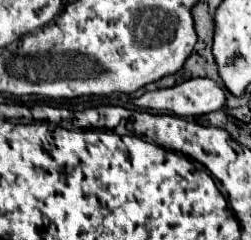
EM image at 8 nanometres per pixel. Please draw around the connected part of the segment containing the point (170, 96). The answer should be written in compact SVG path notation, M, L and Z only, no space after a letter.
M189 79L169 89L147 91L133 99L137 107L171 111L179 117L207 114L223 107L225 93L215 81L209 79Z

